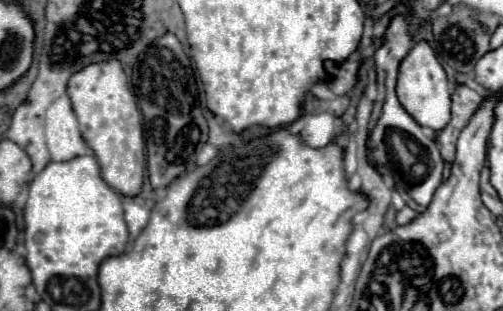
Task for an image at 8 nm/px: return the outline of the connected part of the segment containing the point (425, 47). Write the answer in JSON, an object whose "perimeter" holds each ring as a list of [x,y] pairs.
{"perimeter":[[[419,41],[413,49],[405,55],[399,65],[397,77],[397,97],[405,111],[419,123],[429,129],[443,129],[451,119],[451,89],[447,83],[445,69],[441,67],[439,59],[435,57],[431,45],[427,41]]]}

